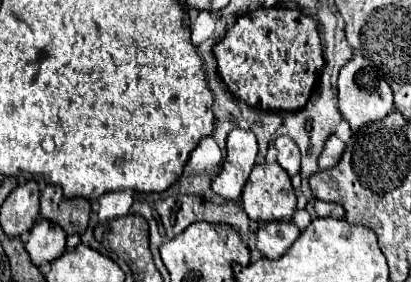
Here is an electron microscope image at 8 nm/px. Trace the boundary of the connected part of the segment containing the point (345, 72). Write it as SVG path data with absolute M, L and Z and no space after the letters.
M356 57L350 59L338 75L338 109L340 115L350 123L352 131L358 131L360 127L380 121L382 117L386 117L392 107L394 107L394 95L390 85L386 83L386 79L380 75L380 71L376 67L372 67L368 61L358 61Z

